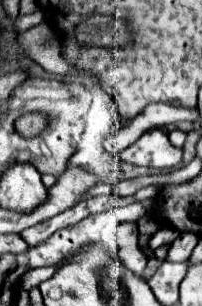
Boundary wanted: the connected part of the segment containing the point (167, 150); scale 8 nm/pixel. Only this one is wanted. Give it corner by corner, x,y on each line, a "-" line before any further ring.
151,128
141,134
141,138
131,144
121,154
123,162
135,164
135,166
151,166
151,168
177,168
181,164
181,148
175,148
165,130

